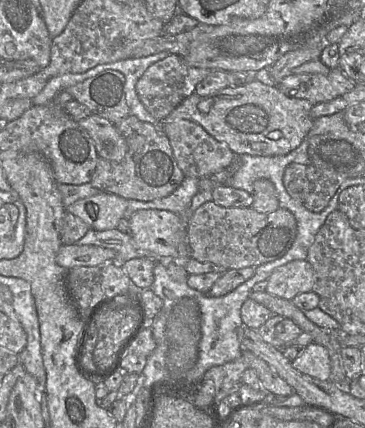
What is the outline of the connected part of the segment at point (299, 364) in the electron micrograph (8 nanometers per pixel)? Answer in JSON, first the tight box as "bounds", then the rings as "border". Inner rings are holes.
{"bounds":[291,342,330,381],"border":[[[311,342],[305,346],[302,352],[291,361],[292,367],[299,372],[311,376],[320,381],[330,378],[329,355],[323,346]]]}

